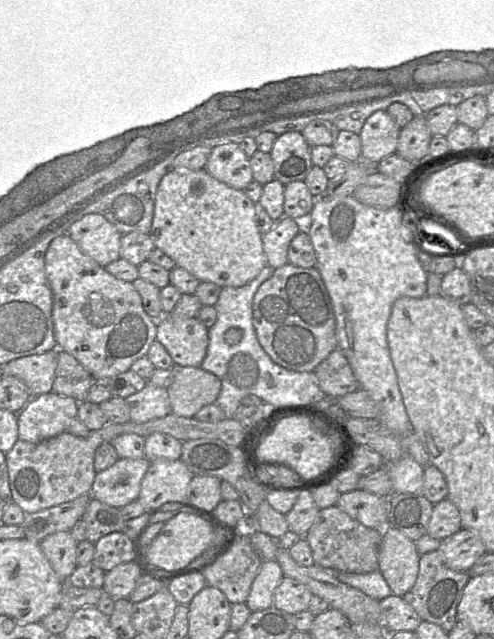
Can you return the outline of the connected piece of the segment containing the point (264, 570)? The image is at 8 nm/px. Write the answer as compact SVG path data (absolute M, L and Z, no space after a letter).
M276 560L262 561L245 602L251 612L274 607L274 592L283 578L284 573Z

